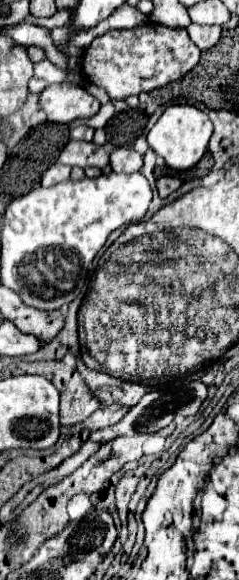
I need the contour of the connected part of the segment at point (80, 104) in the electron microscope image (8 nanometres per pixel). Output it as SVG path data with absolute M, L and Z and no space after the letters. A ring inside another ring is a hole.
M72 82L52 84L40 94L40 108L50 122L68 124L76 118L90 118L98 112L100 102L82 86Z

